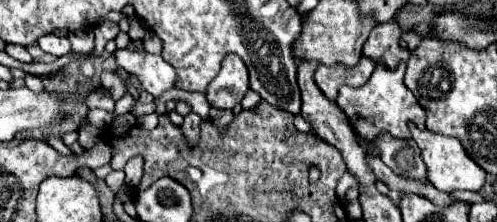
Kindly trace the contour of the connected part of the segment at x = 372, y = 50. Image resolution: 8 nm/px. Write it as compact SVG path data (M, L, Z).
M395 20L379 24L371 30L365 46L363 56L373 58L375 62L383 62L387 68L395 68L399 62L409 60L409 48L401 46L401 26Z

